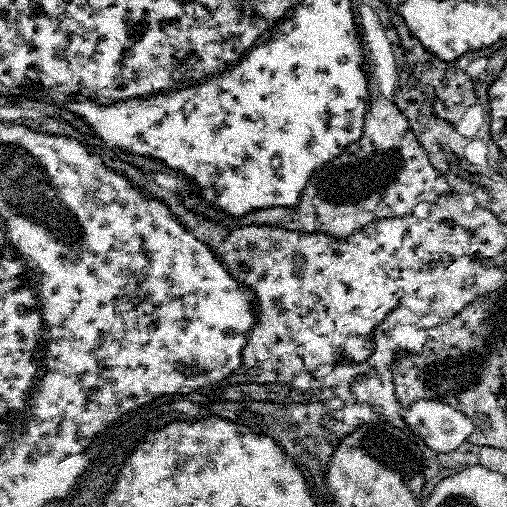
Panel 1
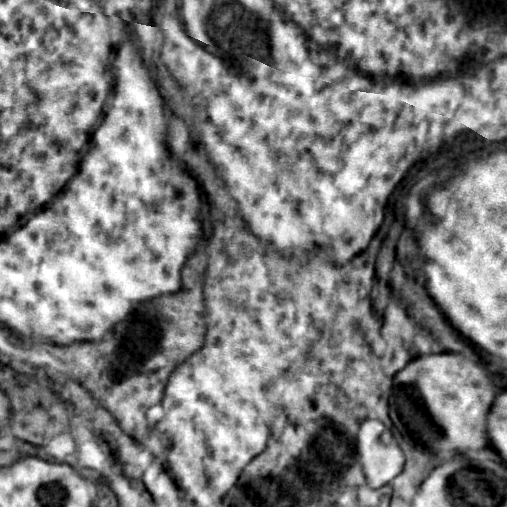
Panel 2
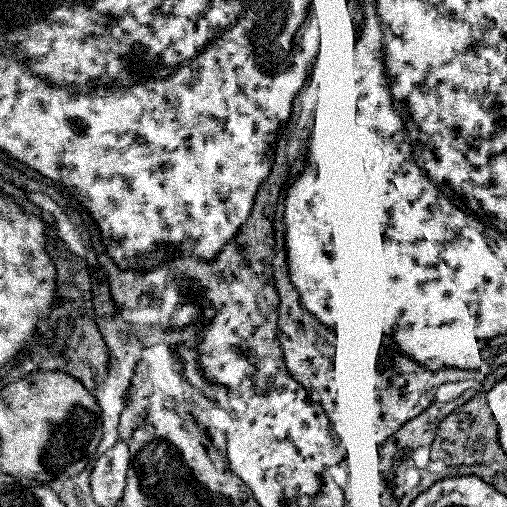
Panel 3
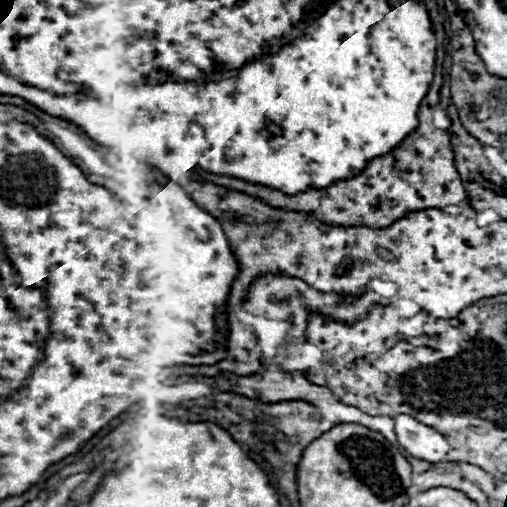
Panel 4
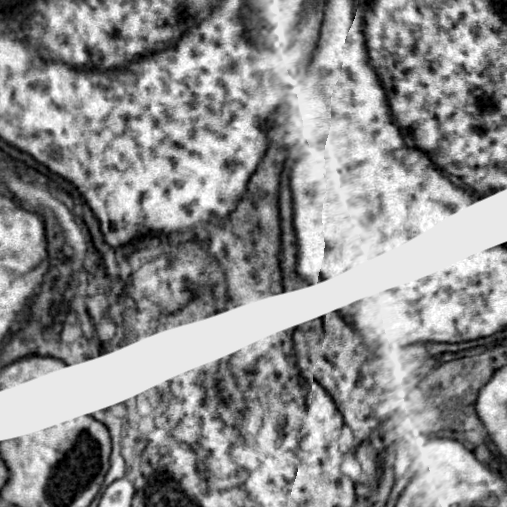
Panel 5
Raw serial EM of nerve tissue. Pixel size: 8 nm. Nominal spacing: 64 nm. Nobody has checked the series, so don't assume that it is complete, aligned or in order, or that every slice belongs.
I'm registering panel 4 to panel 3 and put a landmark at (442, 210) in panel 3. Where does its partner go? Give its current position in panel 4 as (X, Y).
(272, 66)

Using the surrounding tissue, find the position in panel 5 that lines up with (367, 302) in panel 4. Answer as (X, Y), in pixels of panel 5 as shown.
(230, 414)

